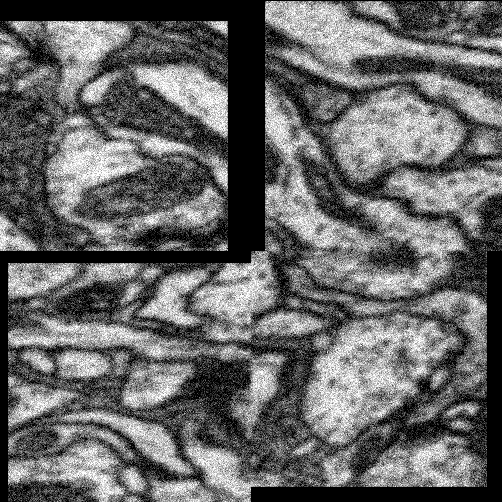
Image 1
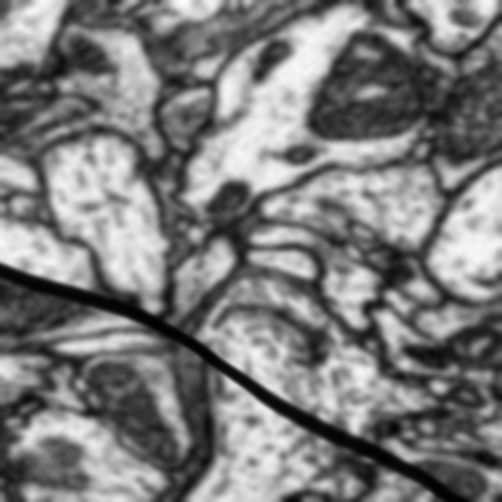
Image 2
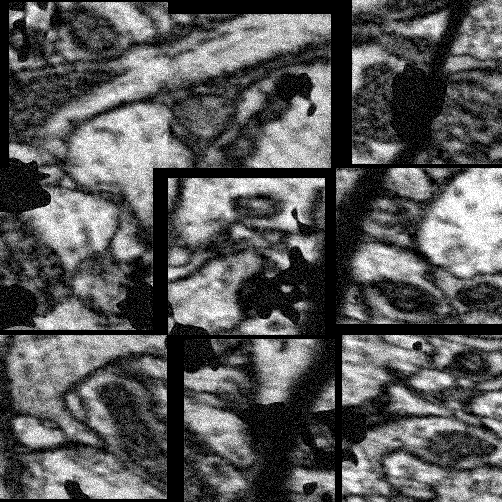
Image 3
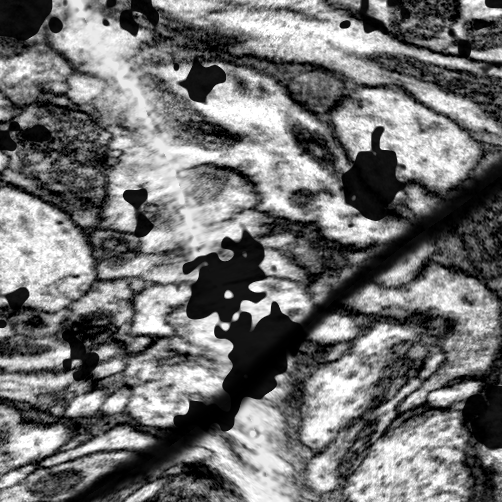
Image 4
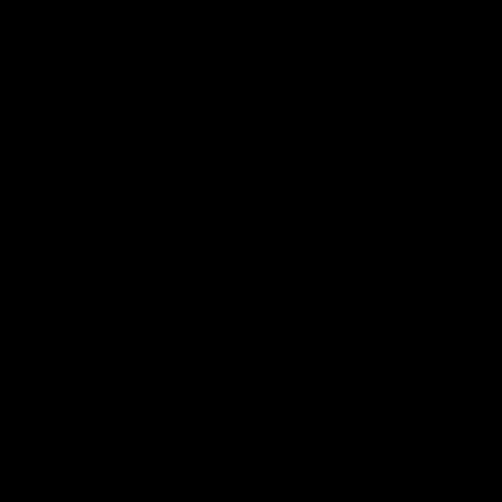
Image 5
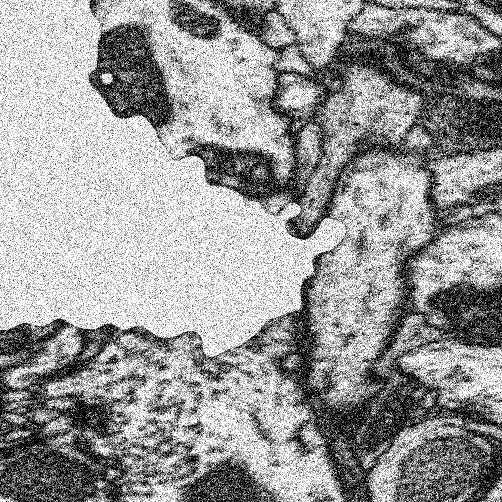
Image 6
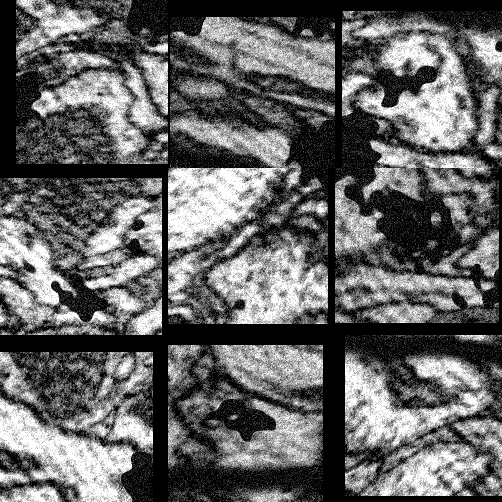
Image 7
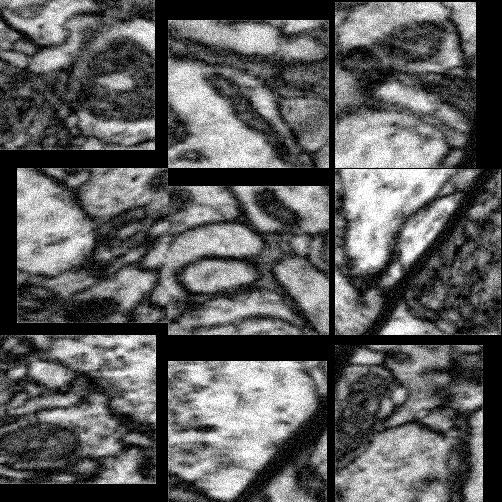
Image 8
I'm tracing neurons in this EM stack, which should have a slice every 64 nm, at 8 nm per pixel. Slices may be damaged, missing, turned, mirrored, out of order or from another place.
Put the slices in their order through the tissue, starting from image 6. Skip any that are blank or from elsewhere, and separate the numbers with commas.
6, 2, 8, 3, 4, 1, 7

